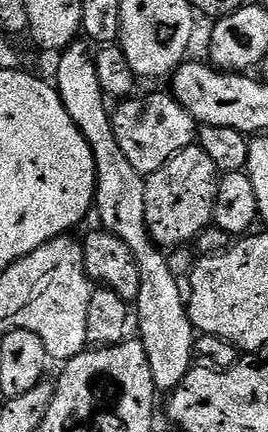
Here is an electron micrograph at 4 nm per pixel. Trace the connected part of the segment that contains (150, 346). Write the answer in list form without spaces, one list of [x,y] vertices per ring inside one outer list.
[[[82,39],[74,40],[66,49],[61,50],[58,61],[58,81],[56,88],[64,103],[64,111],[72,115],[72,123],[84,135],[88,147],[94,152],[94,162],[98,172],[98,186],[94,192],[96,217],[102,220],[105,232],[124,239],[136,255],[138,264],[138,300],[136,302],[136,333],[144,351],[148,355],[148,367],[152,367],[155,390],[173,391],[188,375],[195,364],[194,343],[196,330],[190,322],[190,310],[184,289],[178,286],[179,278],[172,271],[170,258],[152,239],[146,222],[144,191],[146,177],[128,163],[120,142],[116,139],[114,119],[111,110],[106,110],[108,98],[100,87],[96,75],[94,53]]]

